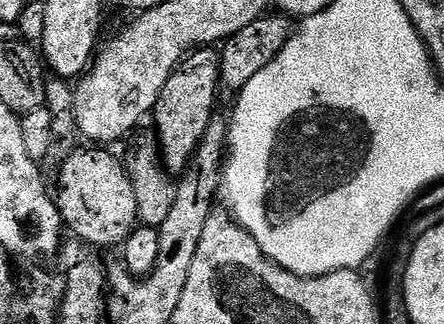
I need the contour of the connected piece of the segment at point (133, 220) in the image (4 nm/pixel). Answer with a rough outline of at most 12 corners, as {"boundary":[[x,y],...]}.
{"boundary":[[76,149],[58,167],[62,226],[92,248],[139,223],[122,158]]}

